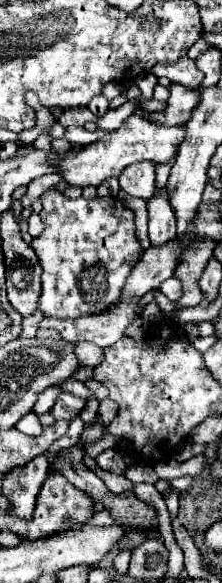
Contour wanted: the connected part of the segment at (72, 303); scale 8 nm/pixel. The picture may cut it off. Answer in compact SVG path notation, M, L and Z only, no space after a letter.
M49 189L43 193L43 233L31 241L43 267L43 293L39 307L47 317L77 319L109 309L119 297L133 265L141 257L135 237L135 217L115 197L69 199Z

